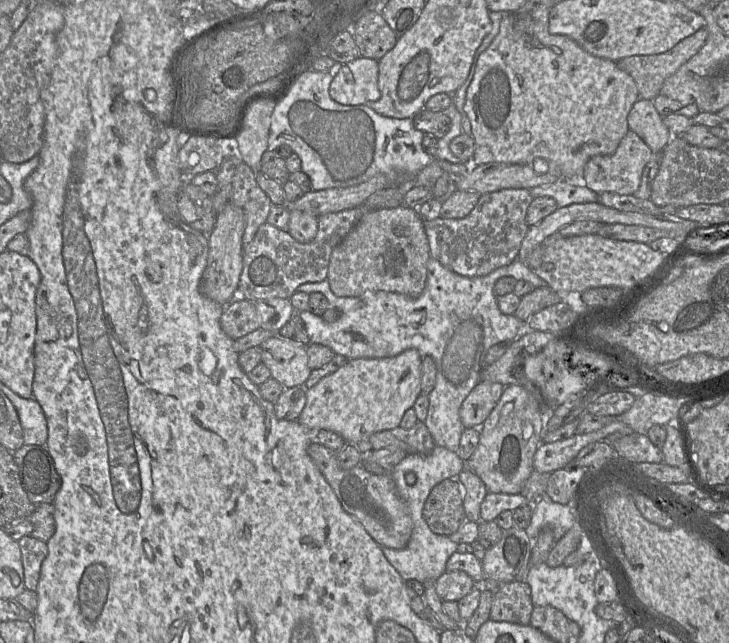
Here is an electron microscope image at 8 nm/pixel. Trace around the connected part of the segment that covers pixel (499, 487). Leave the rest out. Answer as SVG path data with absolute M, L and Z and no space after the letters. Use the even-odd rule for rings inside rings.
M519 385L504 387L500 400L485 420L483 426L474 428L479 430L480 440L477 449L466 461L466 467L471 469L482 480L488 493L520 494L523 484L534 471L533 458L542 443L541 430L543 426L544 413L537 394Z

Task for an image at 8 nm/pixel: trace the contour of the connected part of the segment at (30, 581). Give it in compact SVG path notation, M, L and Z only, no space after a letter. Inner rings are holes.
M31 535L22 537L18 541L24 571L26 589L36 591L41 564L47 556L47 543Z

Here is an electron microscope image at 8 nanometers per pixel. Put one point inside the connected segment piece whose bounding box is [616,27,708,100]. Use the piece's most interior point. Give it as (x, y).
(649, 72)

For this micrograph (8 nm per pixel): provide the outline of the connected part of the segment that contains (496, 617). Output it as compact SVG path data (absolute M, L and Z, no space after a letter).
M514 580L495 590L490 620L530 625L533 608L530 586L524 580Z

